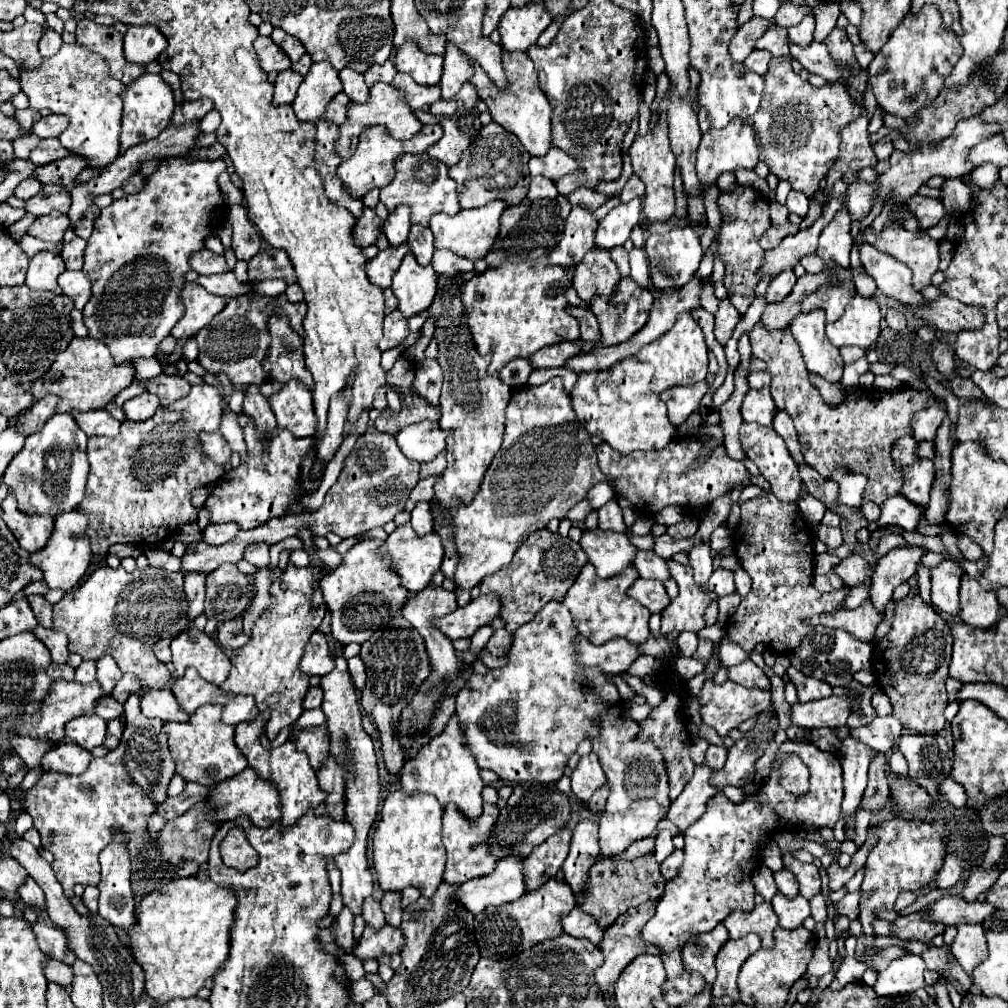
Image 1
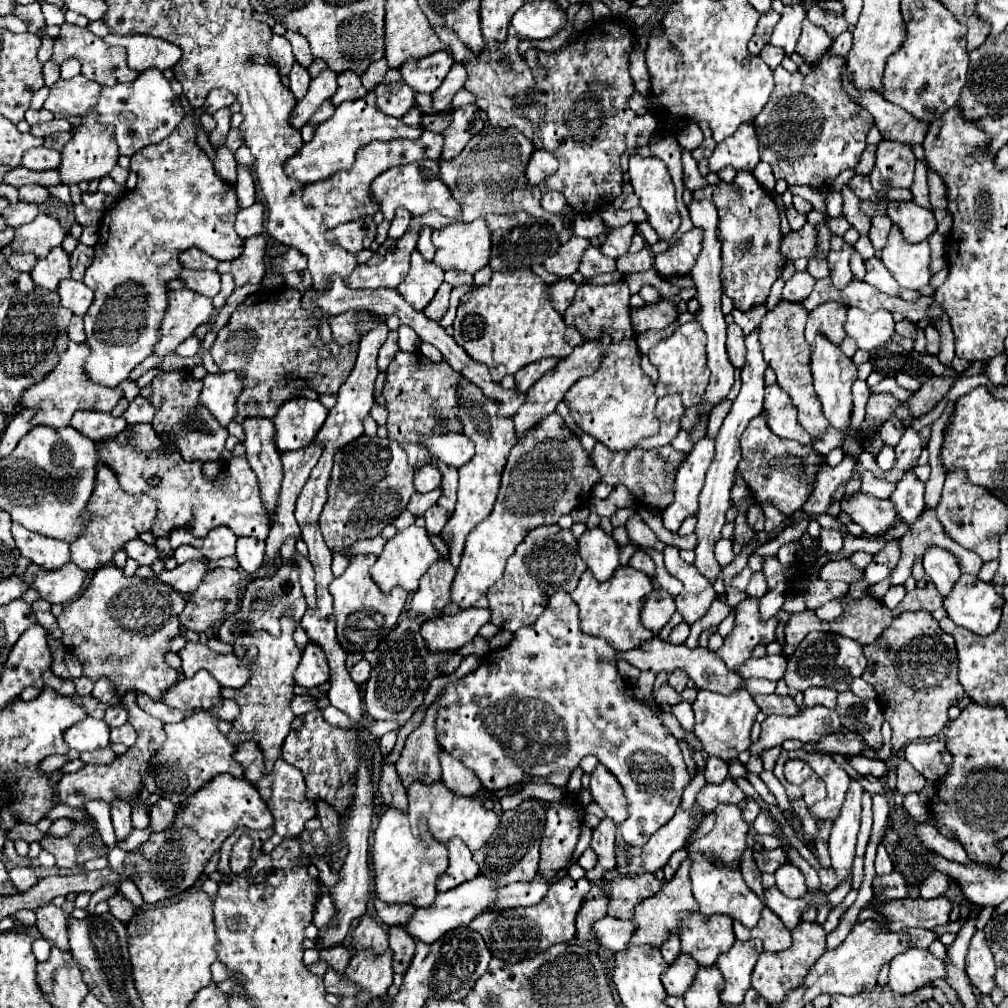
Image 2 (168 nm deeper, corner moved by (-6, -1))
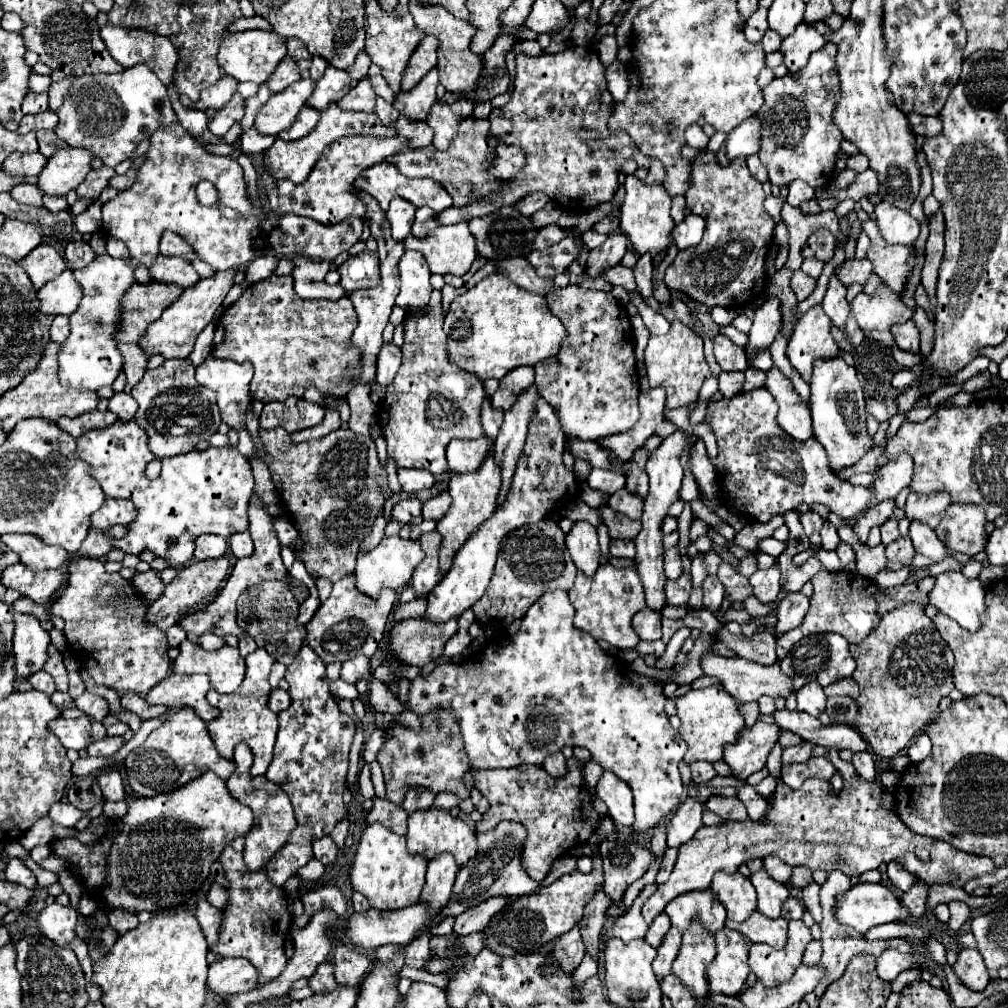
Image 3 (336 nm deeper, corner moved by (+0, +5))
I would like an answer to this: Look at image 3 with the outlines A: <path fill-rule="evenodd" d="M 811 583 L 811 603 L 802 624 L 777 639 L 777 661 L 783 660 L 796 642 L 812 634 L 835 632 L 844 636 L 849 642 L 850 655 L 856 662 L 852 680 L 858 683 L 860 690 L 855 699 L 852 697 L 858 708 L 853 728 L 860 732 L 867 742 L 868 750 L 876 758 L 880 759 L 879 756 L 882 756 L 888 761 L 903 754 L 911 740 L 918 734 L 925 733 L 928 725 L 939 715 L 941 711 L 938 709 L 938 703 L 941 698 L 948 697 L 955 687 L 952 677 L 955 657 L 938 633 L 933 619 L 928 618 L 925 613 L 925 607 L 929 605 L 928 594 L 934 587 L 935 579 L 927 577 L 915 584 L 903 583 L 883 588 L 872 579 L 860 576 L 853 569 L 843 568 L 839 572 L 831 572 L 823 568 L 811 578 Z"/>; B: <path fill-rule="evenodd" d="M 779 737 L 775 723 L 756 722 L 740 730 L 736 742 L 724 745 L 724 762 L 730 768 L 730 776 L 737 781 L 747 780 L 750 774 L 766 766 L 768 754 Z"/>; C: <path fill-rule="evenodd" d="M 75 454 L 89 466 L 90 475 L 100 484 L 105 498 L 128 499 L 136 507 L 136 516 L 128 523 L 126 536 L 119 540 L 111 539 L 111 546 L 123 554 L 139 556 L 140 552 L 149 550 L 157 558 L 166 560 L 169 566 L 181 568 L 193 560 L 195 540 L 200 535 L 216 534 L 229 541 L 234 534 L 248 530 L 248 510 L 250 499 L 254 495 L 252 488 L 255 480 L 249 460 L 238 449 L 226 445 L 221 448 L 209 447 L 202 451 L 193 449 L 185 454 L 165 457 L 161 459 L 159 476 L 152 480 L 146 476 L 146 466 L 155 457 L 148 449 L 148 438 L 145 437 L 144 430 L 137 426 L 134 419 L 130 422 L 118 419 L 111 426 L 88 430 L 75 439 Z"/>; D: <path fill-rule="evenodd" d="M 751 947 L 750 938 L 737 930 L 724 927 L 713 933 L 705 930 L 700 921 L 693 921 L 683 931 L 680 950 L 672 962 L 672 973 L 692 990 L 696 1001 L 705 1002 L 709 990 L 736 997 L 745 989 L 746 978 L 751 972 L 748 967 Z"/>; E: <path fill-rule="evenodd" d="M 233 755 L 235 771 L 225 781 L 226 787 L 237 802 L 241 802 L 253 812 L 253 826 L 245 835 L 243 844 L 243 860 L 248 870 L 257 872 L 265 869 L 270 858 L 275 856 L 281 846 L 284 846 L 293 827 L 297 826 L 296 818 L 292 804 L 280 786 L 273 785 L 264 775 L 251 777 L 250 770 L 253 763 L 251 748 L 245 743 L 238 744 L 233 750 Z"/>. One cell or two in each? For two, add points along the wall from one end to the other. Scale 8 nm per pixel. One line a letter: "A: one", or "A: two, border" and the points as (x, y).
A: two, border (925, 606), (909, 601), (894, 607), (882, 616), (866, 637), (857, 643), (849, 645)
B: one
C: one
D: two, border (715, 933), (716, 953), (704, 971), (709, 989)
E: one

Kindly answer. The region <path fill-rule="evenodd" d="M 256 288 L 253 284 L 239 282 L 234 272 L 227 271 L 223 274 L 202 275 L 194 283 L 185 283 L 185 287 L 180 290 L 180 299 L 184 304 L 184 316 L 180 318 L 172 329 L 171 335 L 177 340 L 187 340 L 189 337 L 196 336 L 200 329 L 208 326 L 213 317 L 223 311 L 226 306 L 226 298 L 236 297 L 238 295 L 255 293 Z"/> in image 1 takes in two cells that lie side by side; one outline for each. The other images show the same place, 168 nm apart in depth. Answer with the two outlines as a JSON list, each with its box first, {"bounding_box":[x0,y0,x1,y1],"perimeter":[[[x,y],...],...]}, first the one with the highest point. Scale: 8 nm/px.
[{"bounding_box":[195,271,256,298],"perimeter":[[[229,271],[223,274],[202,275],[195,283],[201,285],[208,293],[225,298],[256,292],[255,285],[239,282],[234,272]]]},{"bounding_box":[171,283,226,340],"perimeter":[[[185,283],[185,287],[180,290],[180,299],[184,304],[184,316],[180,318],[172,329],[171,335],[177,340],[187,340],[189,337],[196,336],[200,329],[208,326],[212,322],[213,317],[223,311],[226,306],[226,298],[219,295],[212,295],[196,283]]]}]

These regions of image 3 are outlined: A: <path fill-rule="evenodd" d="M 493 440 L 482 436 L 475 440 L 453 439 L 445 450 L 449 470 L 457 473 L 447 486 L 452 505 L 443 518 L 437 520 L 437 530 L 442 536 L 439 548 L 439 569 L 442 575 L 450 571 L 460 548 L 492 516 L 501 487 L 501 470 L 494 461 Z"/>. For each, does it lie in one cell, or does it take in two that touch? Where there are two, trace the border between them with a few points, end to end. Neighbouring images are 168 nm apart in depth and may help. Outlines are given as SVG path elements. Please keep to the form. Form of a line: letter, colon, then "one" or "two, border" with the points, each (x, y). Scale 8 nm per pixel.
A: two, border (491, 452), (476, 471), (457, 475)

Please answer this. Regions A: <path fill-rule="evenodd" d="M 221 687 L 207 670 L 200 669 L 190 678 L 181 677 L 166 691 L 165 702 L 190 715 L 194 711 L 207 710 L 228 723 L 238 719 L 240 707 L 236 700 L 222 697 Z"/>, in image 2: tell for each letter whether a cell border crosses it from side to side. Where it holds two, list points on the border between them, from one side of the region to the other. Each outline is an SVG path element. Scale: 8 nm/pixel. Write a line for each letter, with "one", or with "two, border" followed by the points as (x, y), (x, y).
A: one

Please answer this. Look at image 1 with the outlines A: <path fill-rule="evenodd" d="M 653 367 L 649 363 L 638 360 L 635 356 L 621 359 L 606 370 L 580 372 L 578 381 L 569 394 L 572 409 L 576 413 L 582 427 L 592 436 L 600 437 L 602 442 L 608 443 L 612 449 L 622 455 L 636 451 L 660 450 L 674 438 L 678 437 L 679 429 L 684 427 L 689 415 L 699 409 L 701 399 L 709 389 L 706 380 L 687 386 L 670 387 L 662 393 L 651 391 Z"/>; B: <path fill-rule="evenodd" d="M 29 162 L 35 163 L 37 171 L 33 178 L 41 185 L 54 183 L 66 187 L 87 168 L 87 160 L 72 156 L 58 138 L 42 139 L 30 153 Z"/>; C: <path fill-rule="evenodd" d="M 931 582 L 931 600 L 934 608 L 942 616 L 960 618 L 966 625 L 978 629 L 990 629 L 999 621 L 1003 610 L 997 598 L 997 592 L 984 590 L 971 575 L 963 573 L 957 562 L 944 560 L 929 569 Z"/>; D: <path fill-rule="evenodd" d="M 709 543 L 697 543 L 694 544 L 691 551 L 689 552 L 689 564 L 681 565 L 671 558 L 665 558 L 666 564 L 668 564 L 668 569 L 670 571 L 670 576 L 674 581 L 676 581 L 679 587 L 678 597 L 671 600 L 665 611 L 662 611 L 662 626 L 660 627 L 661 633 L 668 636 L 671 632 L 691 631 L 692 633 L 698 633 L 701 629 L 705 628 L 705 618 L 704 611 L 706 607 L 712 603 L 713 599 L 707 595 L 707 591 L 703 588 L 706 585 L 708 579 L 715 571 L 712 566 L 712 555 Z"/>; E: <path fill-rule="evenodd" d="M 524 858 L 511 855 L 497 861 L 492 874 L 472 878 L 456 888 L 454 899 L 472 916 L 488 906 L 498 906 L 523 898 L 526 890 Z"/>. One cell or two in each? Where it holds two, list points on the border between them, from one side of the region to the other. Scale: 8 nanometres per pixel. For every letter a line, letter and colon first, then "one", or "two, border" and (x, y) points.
A: two, border (659, 394), (659, 398), (666, 408), (667, 418), (678, 429)
B: two, border (69, 154), (53, 160), (38, 168)
C: two, border (963, 573), (960, 577), (958, 590), (959, 617)
D: two, border (690, 564), (693, 578), (702, 585)
E: one

